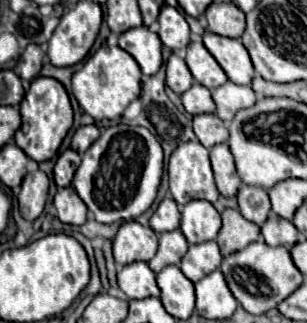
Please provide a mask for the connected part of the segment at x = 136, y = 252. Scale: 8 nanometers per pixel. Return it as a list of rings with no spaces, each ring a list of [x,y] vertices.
[[[124,222],[114,238],[116,264],[126,266],[138,260],[148,262],[158,250],[158,236],[150,226],[138,222]]]

